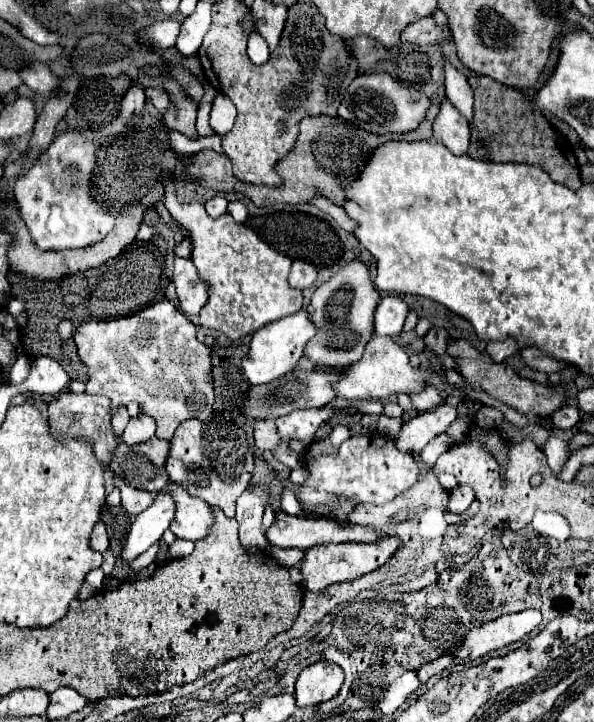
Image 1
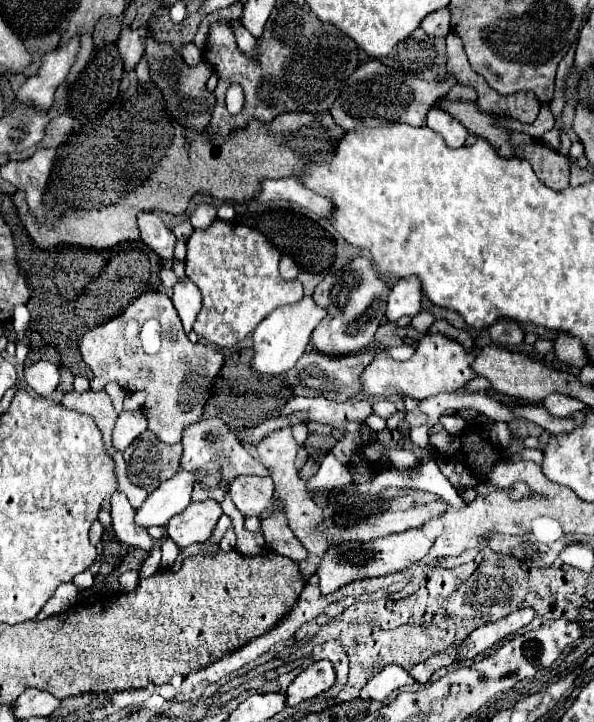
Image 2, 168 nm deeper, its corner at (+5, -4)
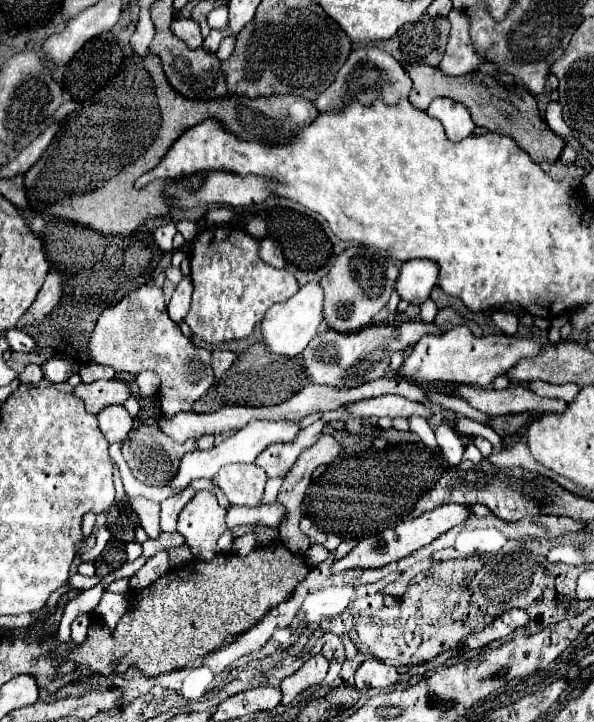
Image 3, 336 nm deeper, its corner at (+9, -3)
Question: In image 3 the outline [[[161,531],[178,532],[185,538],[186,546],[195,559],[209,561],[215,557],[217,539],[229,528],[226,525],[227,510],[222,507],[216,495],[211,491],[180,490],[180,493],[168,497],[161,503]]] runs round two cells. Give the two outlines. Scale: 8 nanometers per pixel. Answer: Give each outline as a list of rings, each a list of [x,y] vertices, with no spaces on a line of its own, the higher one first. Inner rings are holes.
[[[180,490],[180,493],[168,497],[161,504],[161,531],[164,533],[177,532],[178,517],[186,503],[195,495],[195,490]]]
[[[204,490],[196,491],[194,497],[183,507],[177,521],[177,532],[185,538],[186,546],[189,547],[195,559],[209,561],[218,553],[217,539],[229,530],[226,525],[227,510],[220,505],[214,493]]]

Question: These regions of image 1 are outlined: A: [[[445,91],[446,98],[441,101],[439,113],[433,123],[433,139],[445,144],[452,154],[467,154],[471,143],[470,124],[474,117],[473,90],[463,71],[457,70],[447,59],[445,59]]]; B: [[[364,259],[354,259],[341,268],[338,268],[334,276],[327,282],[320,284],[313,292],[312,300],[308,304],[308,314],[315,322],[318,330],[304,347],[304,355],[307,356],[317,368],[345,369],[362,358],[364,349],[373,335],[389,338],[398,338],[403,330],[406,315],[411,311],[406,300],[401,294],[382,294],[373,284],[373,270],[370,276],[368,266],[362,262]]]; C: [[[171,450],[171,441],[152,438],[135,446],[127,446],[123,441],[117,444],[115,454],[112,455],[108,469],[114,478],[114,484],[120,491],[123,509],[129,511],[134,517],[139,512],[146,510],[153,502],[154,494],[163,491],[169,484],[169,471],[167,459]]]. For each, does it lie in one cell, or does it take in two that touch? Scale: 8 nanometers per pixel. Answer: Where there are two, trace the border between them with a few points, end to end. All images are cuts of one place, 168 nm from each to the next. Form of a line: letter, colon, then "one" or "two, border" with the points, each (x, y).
A: two, border (446, 97), (457, 110), (470, 123)
B: two, border (382, 294), (374, 312), (373, 334)
C: two, border (115, 477), (119, 476), (130, 485), (145, 489), (153, 494)

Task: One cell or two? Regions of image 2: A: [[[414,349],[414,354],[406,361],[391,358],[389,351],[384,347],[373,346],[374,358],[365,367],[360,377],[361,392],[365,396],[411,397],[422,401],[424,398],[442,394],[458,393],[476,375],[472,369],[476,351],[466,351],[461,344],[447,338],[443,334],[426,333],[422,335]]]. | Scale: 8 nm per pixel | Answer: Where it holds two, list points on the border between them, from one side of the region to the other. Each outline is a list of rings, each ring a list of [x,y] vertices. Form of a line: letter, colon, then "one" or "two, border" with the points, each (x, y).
A: one

